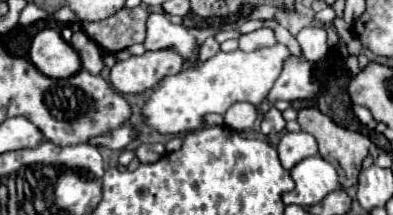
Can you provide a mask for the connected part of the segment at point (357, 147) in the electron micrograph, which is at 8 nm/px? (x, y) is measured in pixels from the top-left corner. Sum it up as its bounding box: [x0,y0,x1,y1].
[297,108,371,188]

